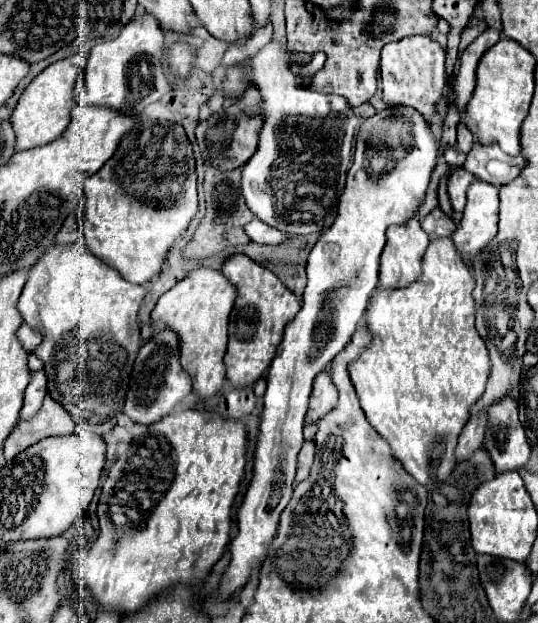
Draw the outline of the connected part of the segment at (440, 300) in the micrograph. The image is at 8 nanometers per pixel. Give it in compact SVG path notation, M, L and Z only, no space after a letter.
M435 237L429 241L429 247L423 255L423 271L421 271L421 277L405 287L397 287L397 289L375 289L371 299L369 299L369 307L365 311L365 323L371 331L371 345L355 359L349 363L349 377L355 385L355 391L357 391L357 397L361 401L361 407L369 419L369 423L377 429L377 433L391 445L393 449L393 455L403 463L403 467L423 485L429 485L433 479L445 479L449 477L449 473L453 471L455 467L455 461L453 461L453 451L457 447L457 439L463 431L463 425L469 417L469 409L471 405L481 397L481 393L485 391L485 383L489 379L489 373L491 373L491 359L489 359L489 353L487 353L487 347L483 343L483 339L479 337L477 329L475 329L475 301L473 301L473 291L475 287L475 279L469 271L469 267L465 265L463 257L457 253L451 237Z

